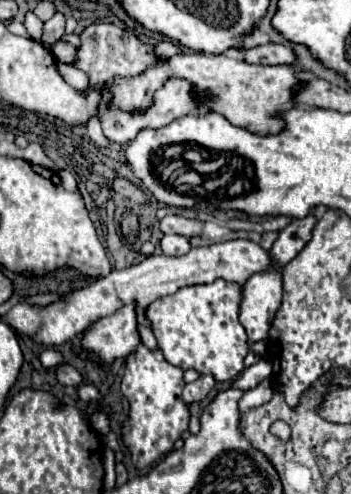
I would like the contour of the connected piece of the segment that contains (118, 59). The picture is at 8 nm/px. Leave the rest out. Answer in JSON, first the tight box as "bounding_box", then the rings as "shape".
{"bounding_box":[75,24,159,86],"shape":[[[93,24],[83,30],[81,40],[83,40],[83,44],[77,52],[79,60],[75,62],[75,66],[89,74],[91,86],[99,86],[105,80],[111,80],[113,76],[135,76],[135,74],[143,72],[149,64],[159,60],[153,54],[153,48],[149,44],[139,42],[131,32],[121,30],[113,24]]]}

